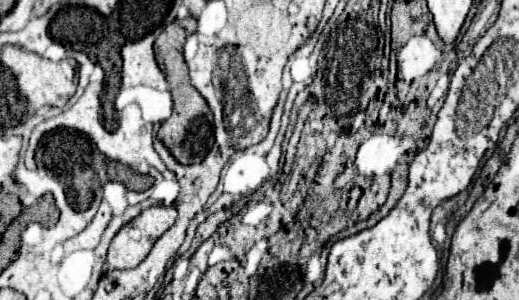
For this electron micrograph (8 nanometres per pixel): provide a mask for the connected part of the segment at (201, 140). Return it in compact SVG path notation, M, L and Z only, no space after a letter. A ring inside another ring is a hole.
M174 21L156 39L154 53L158 57L158 63L164 71L164 75L166 75L166 81L170 85L170 93L174 99L174 111L172 111L170 119L162 123L162 127L158 131L158 139L170 149L170 153L174 155L174 159L178 163L192 165L192 163L200 163L208 155L208 151L212 149L214 127L212 127L212 111L208 109L202 95L192 87L190 77L188 77L188 67L186 67L184 57L182 57L182 45L184 45L186 35L188 35L186 29L178 21Z

